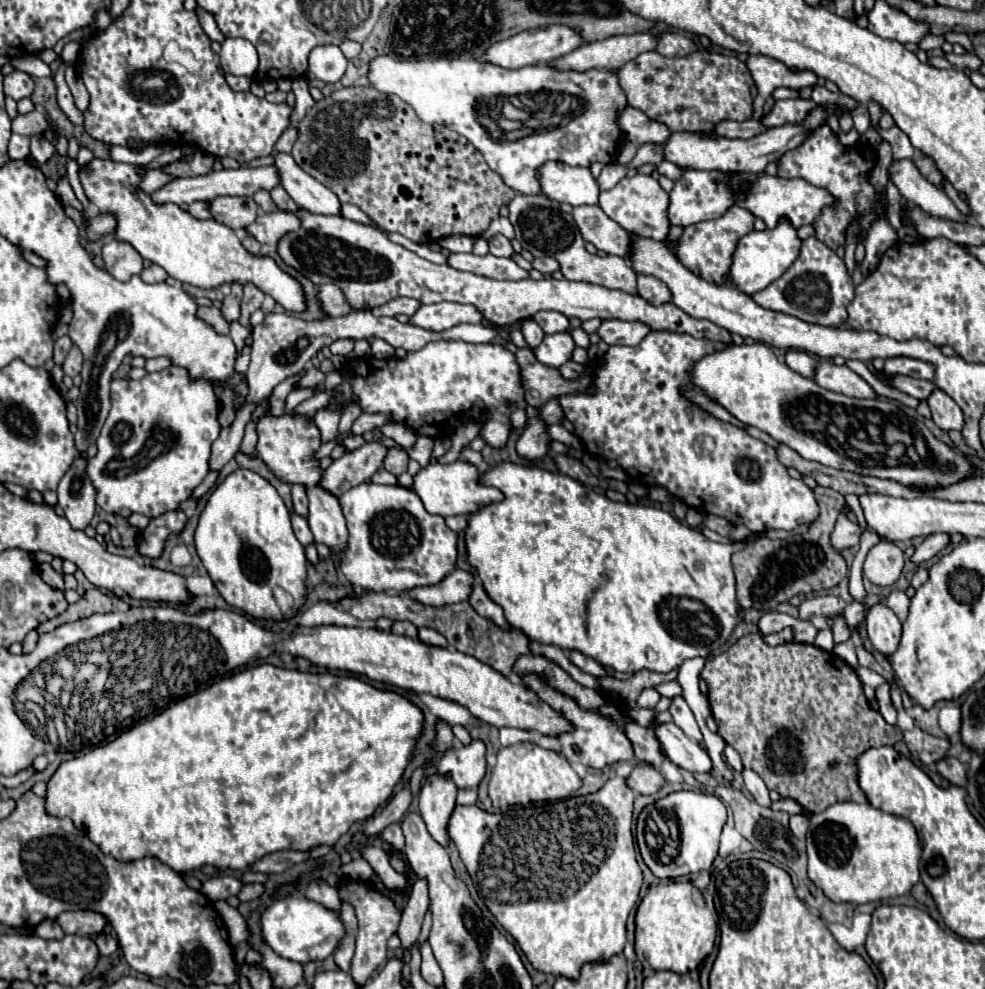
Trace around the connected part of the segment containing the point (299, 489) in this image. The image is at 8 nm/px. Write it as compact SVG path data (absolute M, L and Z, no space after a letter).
M291 485L291 497L293 497L293 511L301 517L307 517L307 489L305 485Z

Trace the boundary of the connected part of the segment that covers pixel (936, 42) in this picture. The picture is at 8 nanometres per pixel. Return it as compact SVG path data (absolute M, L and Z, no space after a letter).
M927 33L925 37L921 37L921 41L917 43L917 47L919 49L923 49L923 51L929 51L929 49L937 49L937 47L941 47L943 45L943 37L937 37L937 35L931 35L931 33Z

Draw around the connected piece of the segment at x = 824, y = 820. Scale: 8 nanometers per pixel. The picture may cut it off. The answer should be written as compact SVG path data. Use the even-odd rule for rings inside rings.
M835 803L819 815L811 815L811 825L807 831L807 855L809 855L809 877L811 881L823 889L823 893L833 903L871 903L881 899L899 897L911 891L911 887L919 881L919 859L921 847L915 827L901 817L883 813L869 803Z

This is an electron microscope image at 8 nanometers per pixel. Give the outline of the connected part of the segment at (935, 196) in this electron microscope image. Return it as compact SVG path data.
M911 159L893 161L889 165L889 177L907 201L915 201L915 205L919 205L921 209L927 209L927 213L935 213L935 217L963 217L963 221L967 221L967 217L953 205L953 201L945 193L939 193L939 189L935 189L935 185L931 185L929 181L923 181L923 177L919 177L919 169L915 169L915 165L911 165Z

